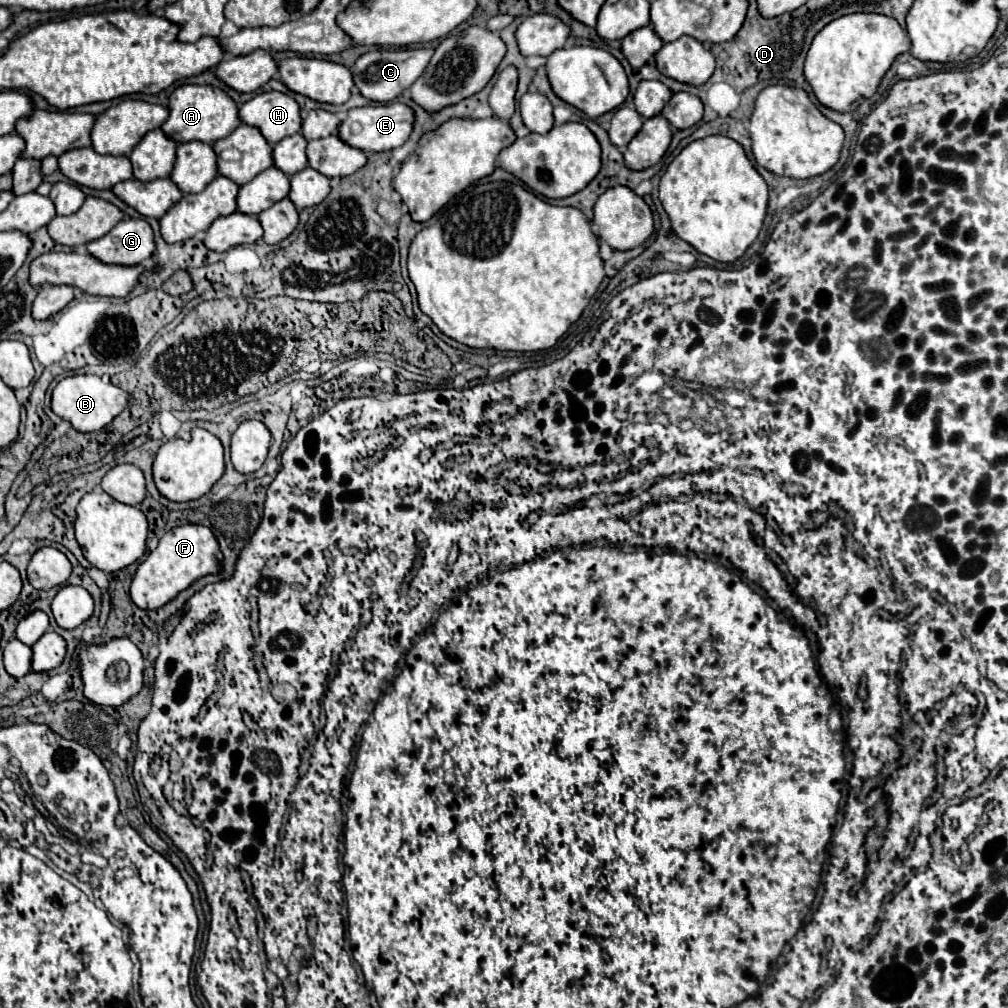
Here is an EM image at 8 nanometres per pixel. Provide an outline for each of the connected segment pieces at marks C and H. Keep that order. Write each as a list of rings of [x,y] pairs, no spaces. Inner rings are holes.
[[[399,48],[399,50],[371,50],[363,56],[357,58],[357,62],[353,64],[351,72],[353,72],[353,80],[359,88],[359,92],[375,102],[391,102],[395,100],[403,90],[407,90],[427,68],[431,56],[433,56],[433,48]]]
[[[261,92],[239,108],[245,124],[257,126],[269,144],[297,134],[301,130],[301,106],[283,92]]]

